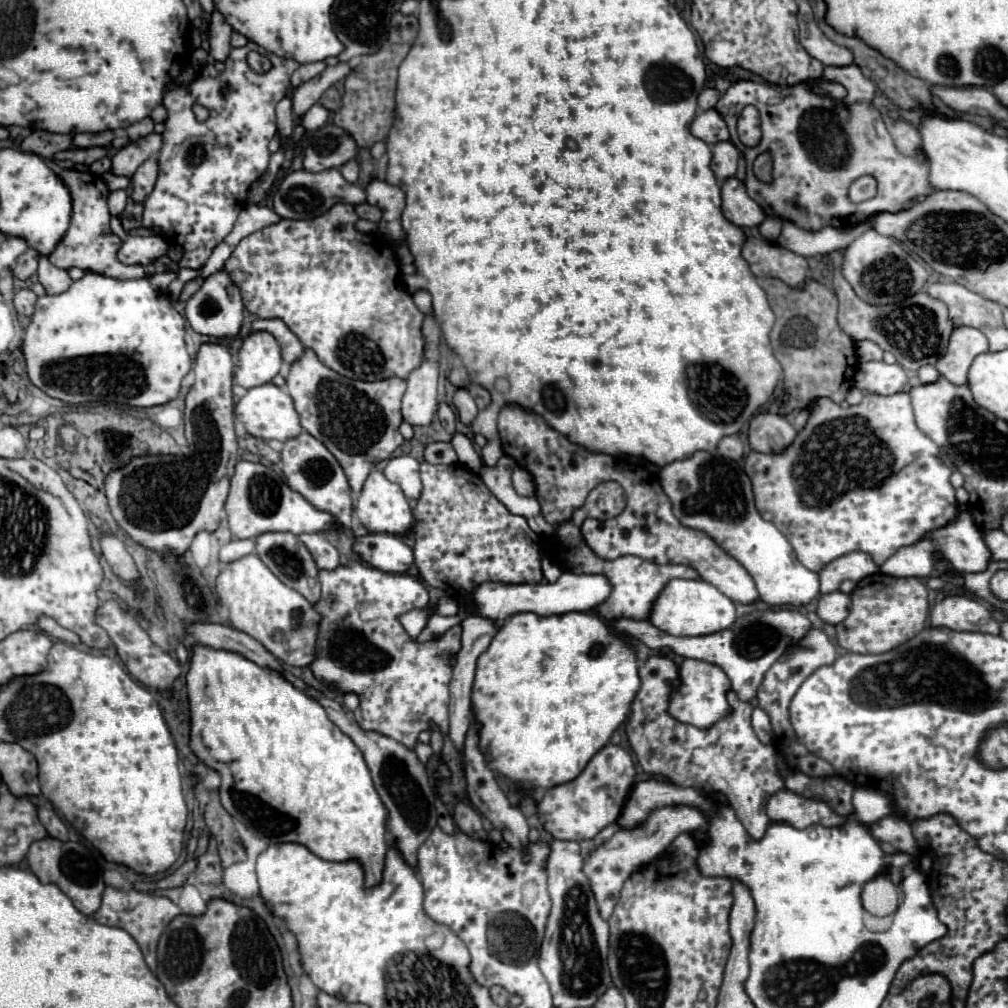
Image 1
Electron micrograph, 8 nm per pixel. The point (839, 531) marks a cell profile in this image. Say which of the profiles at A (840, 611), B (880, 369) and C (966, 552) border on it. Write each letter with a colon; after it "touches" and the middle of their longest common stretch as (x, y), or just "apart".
A: apart
B: touches (885, 394)
C: touches (921, 538)

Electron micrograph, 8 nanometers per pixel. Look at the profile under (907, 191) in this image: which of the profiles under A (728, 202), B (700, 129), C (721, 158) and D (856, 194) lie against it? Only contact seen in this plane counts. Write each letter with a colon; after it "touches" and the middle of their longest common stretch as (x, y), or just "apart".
A: touches (754, 200)
B: touches (724, 120)
C: touches (735, 147)
D: touches (866, 199)

